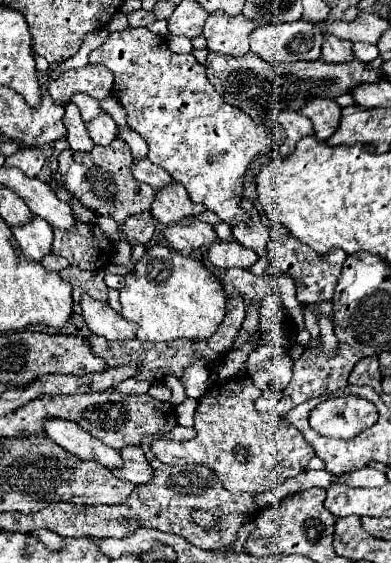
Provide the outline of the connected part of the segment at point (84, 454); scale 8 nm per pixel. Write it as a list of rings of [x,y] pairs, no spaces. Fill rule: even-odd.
[[[49,418],[45,420],[45,434],[65,448],[69,454],[83,462],[97,462],[101,466],[107,466],[111,470],[123,468],[123,458],[117,454],[117,450],[111,450],[109,446],[97,442],[93,436],[89,436],[85,430],[81,430],[77,424],[69,420],[57,420]]]

